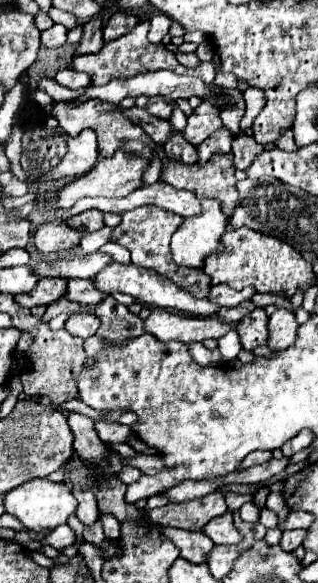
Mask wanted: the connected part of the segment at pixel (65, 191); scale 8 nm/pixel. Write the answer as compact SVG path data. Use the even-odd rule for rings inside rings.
M118 151L114 157L102 157L96 167L74 179L72 183L64 185L56 195L56 203L54 207L56 209L70 209L76 205L78 199L82 197L108 197L108 199L116 199L116 197L126 197L130 191L142 187L142 173L148 169L148 161L144 157L138 157L138 155L126 155L124 151Z

